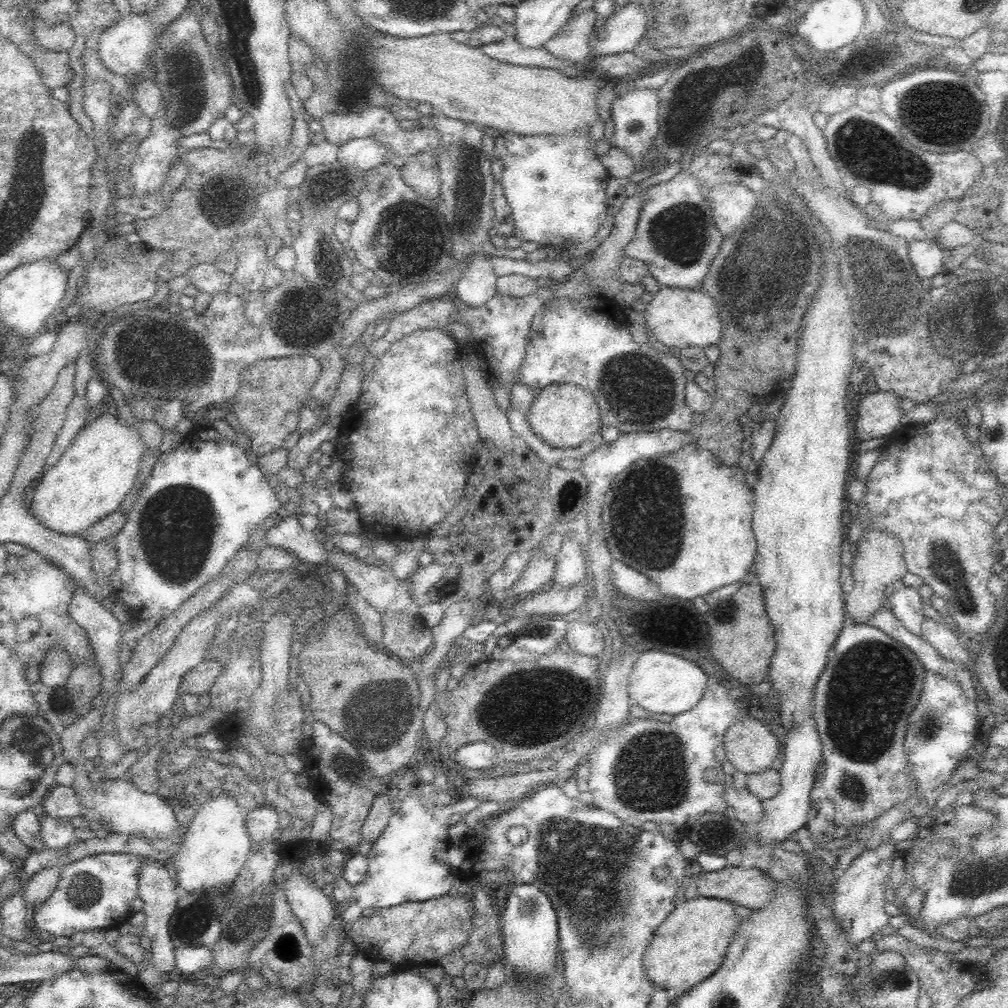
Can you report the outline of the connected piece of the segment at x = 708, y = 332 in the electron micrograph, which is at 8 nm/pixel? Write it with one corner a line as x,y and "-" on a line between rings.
660,287
658,293
646,305
646,325
652,329
652,334
658,342
666,347
701,347
702,349
717,345
722,337
722,322
720,322
718,308
704,292
704,288
672,289
671,287

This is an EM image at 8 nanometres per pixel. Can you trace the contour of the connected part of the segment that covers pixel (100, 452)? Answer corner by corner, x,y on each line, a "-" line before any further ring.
111,405
103,408
102,415
79,429
58,462
33,486
30,510
49,529
62,534
81,533
120,508
137,482
145,451
139,432
120,423

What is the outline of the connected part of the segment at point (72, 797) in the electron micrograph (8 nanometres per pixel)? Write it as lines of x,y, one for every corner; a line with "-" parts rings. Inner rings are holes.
57,785
43,801
42,814
56,819
74,819
82,814
80,797
73,787

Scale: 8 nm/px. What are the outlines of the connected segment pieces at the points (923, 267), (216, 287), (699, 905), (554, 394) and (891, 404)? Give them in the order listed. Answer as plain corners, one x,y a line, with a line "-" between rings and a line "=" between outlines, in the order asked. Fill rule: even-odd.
936,239
913,240
909,244
909,259
917,276
928,282
944,271
947,251
938,246
=
215,263
197,264
196,267
187,271
188,279
200,293
215,293
227,291
233,280
231,276
222,272
=
702,896
678,906
658,928
644,956
644,974
655,986
683,993
705,981
724,962
741,919
732,903
=
572,383
545,386
535,394
528,412
528,421
534,434
539,436
546,446
554,448
571,449
580,446
582,442
599,433
604,423
594,392
=
877,391
862,396
858,408
858,416
856,417
855,436
860,440
870,440
871,438
890,437
900,429
901,419
905,412
899,405
899,396
893,392

